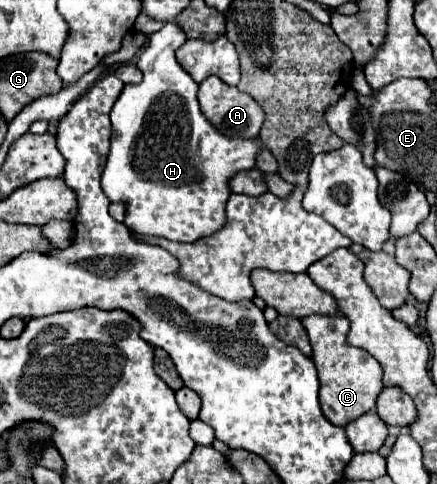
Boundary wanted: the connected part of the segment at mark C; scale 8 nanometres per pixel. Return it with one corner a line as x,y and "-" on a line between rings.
341,314
337,316
307,316
301,320
313,348
313,364
319,372
319,402
325,418
335,426
347,426
355,418
363,416
371,408
375,408
375,400
383,390
381,382
381,364
365,350
347,344
349,320

